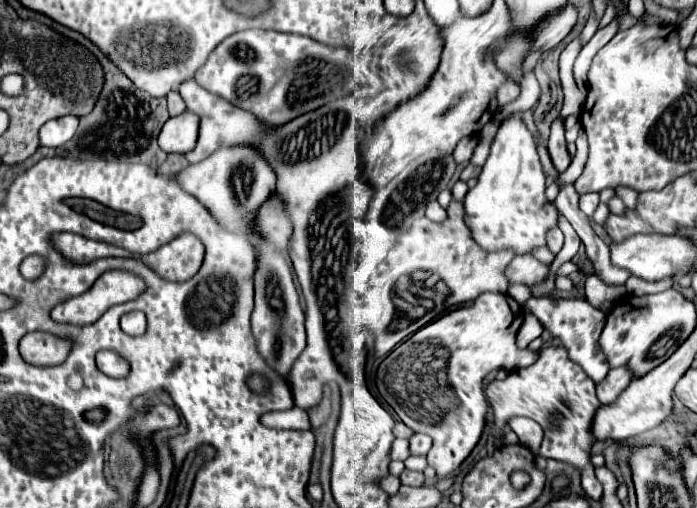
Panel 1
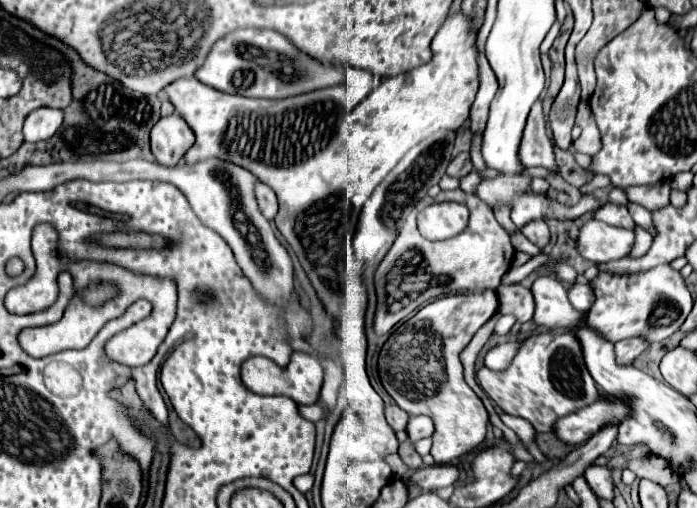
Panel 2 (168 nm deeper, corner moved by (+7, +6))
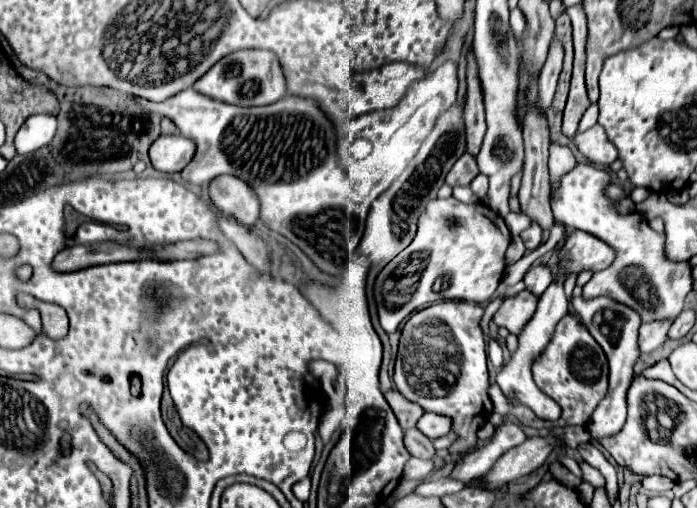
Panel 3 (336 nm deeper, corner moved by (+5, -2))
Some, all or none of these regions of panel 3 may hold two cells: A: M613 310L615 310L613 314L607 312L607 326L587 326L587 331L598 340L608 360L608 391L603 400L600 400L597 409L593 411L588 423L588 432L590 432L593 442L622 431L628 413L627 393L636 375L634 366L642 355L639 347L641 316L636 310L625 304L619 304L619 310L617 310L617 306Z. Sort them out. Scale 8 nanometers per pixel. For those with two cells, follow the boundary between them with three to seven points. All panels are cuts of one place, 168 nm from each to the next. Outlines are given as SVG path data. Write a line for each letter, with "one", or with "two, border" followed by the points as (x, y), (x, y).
A: one

